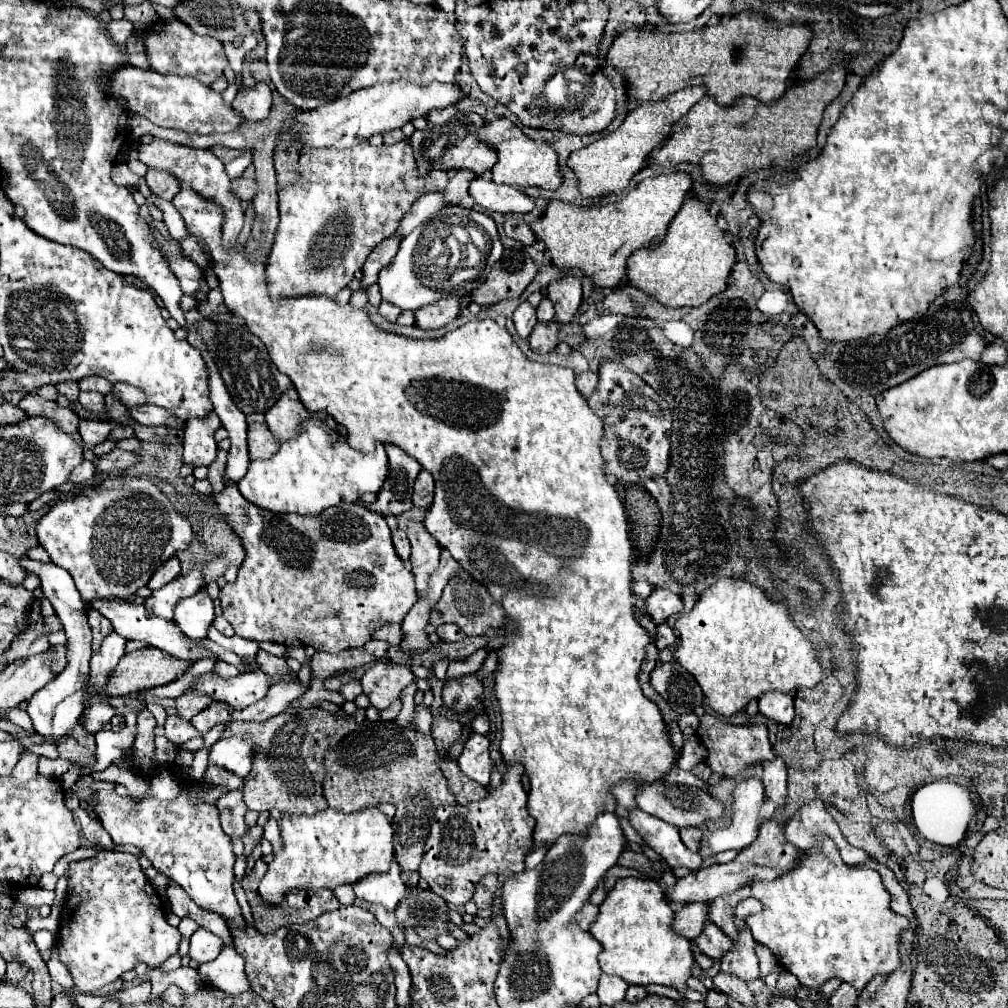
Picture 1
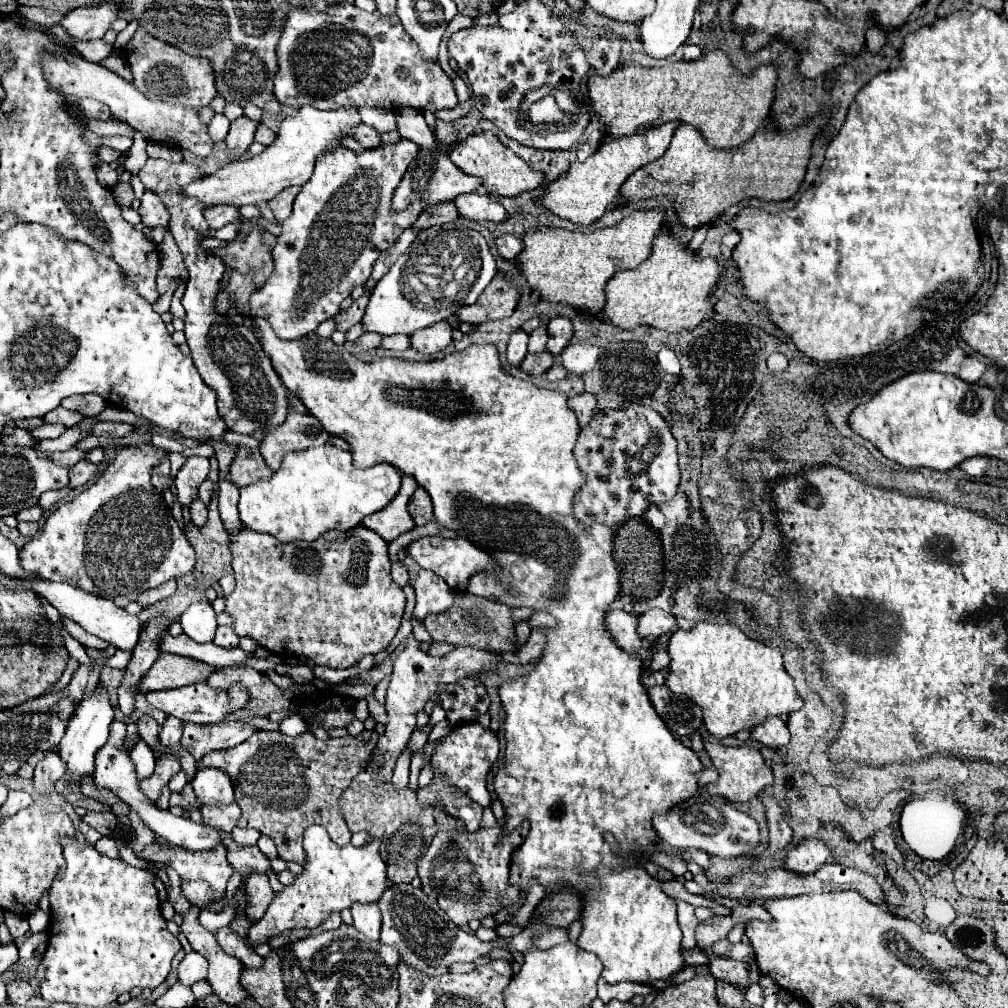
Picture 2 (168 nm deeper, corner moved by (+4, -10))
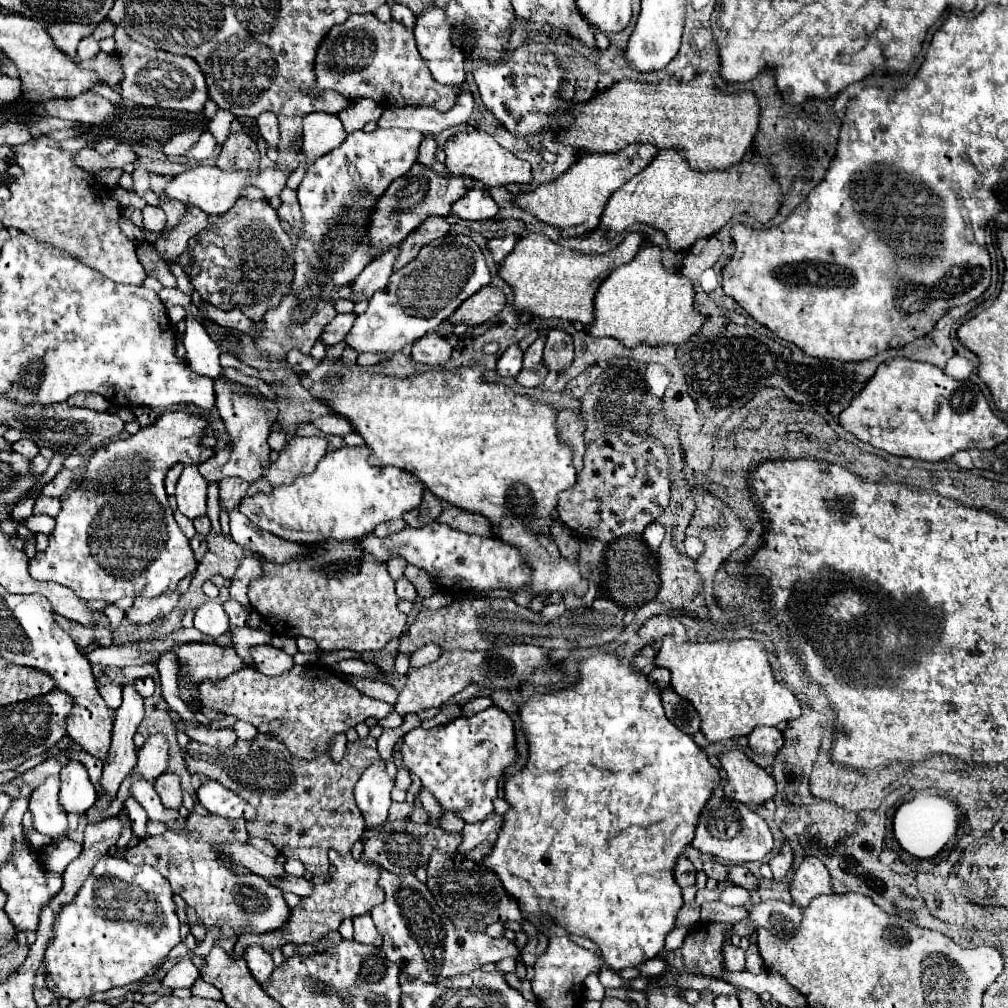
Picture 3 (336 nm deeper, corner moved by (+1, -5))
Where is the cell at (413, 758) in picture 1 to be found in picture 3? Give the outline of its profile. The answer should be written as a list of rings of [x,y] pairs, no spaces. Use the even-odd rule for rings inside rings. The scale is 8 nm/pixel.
[[[407,818],[385,822],[365,832],[363,836],[363,854],[367,860],[383,866],[387,872],[393,874],[413,874],[417,868],[427,864],[427,858],[433,848],[441,848],[443,852],[455,852],[459,842],[463,840],[461,832],[447,832],[443,828],[435,828],[431,824],[415,824]]]

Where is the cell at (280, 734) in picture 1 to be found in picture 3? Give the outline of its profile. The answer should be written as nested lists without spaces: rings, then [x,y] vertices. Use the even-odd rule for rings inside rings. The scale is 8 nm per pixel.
[[[257,734],[253,740],[239,740],[227,750],[211,748],[199,742],[189,742],[185,748],[187,770],[201,772],[233,790],[247,800],[257,816],[247,822],[247,832],[269,840],[279,854],[297,858],[311,874],[327,874],[327,850],[335,848],[339,854],[351,852],[355,840],[365,830],[365,820],[355,804],[353,788],[363,770],[377,758],[377,740],[373,736],[347,742],[341,762],[333,762],[329,754],[313,760],[293,756],[283,742],[271,734]]]

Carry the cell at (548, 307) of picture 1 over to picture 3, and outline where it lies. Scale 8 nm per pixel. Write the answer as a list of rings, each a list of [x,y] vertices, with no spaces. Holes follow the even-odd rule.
[[[541,334],[527,350],[525,350],[525,358],[523,358],[523,366],[525,368],[531,368],[535,364],[541,362],[541,356],[543,356],[543,348],[545,348],[545,334]]]

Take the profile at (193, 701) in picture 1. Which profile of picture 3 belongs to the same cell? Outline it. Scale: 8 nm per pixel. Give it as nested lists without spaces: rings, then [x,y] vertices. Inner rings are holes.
[[[151,734],[145,740],[145,744],[139,748],[137,756],[139,756],[139,762],[137,762],[135,770],[139,770],[143,774],[143,778],[153,782],[153,778],[157,778],[159,774],[165,772],[167,762],[169,762],[169,744],[167,744],[165,736]]]

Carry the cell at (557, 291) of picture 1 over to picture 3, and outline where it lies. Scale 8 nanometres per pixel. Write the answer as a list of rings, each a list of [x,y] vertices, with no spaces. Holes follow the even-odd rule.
[[[553,328],[547,334],[547,344],[543,352],[543,362],[549,370],[565,370],[573,362],[573,340],[565,330]]]

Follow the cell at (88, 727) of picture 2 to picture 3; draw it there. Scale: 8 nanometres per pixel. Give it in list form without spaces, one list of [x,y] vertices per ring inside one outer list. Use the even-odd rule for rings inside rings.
[[[69,760],[61,768],[61,792],[59,802],[65,806],[67,812],[79,812],[83,814],[87,808],[91,808],[97,800],[95,788],[89,780],[85,764],[77,760]]]

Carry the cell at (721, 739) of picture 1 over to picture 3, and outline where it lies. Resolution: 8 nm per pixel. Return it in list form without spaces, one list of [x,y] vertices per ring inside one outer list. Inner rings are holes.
[[[739,748],[719,754],[721,766],[727,772],[725,796],[743,804],[763,804],[775,796],[775,780],[759,764],[749,760]]]

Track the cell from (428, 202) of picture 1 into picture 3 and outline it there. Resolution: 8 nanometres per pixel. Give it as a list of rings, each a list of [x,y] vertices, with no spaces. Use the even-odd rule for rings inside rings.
[[[393,246],[389,252],[381,254],[375,262],[371,262],[371,266],[363,270],[363,274],[359,274],[359,278],[355,278],[355,282],[351,284],[353,290],[363,292],[367,298],[371,298],[375,290],[383,290],[383,286],[387,286],[389,276],[393,274],[397,256],[399,256],[399,246]]]

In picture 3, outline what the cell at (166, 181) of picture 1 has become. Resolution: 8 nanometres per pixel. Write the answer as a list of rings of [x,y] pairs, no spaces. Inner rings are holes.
[[[145,206],[143,210],[143,226],[153,232],[161,232],[165,226],[165,212],[159,206]]]

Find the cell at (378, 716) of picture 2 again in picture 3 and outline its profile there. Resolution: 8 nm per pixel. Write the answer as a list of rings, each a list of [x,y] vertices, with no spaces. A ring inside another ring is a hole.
[[[293,666],[281,676],[265,676],[255,668],[239,668],[225,680],[207,680],[201,684],[201,702],[211,710],[231,714],[253,726],[271,722],[275,718],[285,720],[279,732],[273,736],[289,746],[289,750],[299,758],[315,758],[327,752],[329,740],[357,726],[365,718],[373,716],[383,720],[391,714],[393,706],[375,698],[369,698],[355,690],[341,676],[335,676],[325,666]]]

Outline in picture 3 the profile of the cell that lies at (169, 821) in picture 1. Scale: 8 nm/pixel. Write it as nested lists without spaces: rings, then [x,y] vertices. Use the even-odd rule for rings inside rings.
[[[251,946],[243,952],[243,958],[247,960],[247,966],[249,966],[253,978],[259,980],[259,984],[267,982],[267,978],[271,976],[271,972],[275,968],[275,964],[271,960],[271,954],[265,952],[261,946]]]

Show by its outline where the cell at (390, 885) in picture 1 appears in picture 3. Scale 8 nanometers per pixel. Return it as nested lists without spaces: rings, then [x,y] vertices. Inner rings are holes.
[[[361,914],[361,916],[355,916],[353,918],[353,924],[355,924],[355,940],[357,942],[363,942],[363,944],[377,944],[381,942],[379,938],[379,932],[371,920],[371,914]]]

